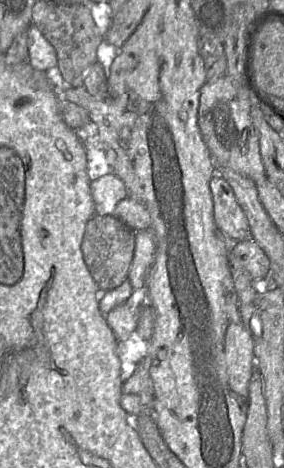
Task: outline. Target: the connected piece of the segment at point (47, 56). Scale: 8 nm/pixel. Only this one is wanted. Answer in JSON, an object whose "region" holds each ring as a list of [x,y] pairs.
{"region":[[[33,23],[26,32],[30,65],[34,69],[54,74],[54,71],[58,70],[55,48]]]}

